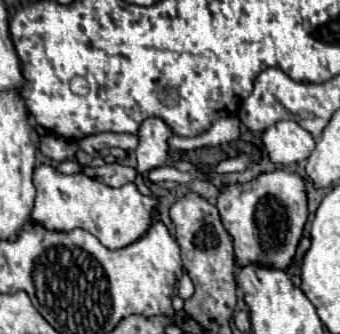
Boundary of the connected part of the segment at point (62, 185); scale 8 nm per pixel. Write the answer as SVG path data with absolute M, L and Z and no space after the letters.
M41 165L35 169L33 183L37 189L37 197L31 219L35 223L41 223L45 229L55 231L71 231L77 227L85 229L93 233L107 249L121 249L145 235L151 225L153 209L157 205L157 199L141 195L135 183L127 183L119 189L113 189L81 173L57 173L49 165Z

